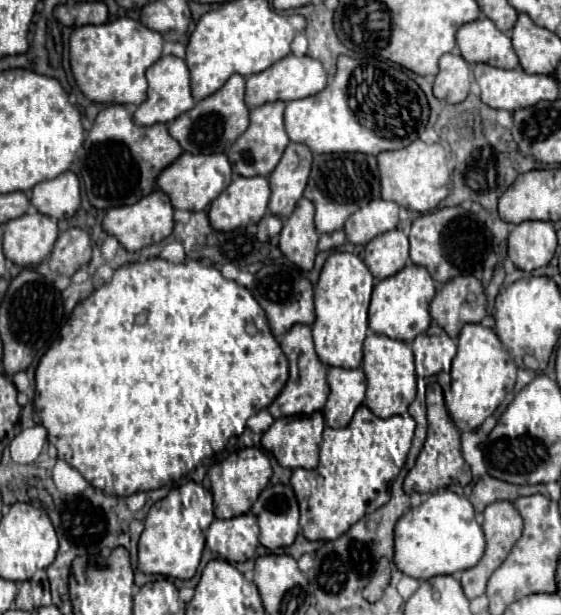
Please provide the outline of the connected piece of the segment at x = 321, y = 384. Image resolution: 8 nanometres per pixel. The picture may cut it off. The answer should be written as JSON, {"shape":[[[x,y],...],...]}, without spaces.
{"shape":[[[293,325],[289,333],[281,339],[281,349],[289,359],[289,379],[281,393],[273,399],[273,403],[267,407],[267,411],[279,419],[279,417],[293,417],[293,415],[311,415],[315,411],[321,411],[327,395],[329,395],[329,385],[327,385],[327,367],[317,359],[317,353],[313,349],[313,337],[311,337],[311,327],[309,325]]]}

